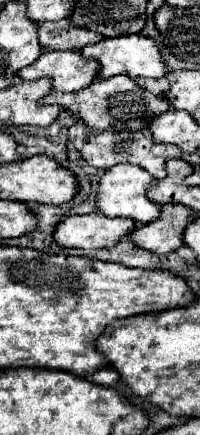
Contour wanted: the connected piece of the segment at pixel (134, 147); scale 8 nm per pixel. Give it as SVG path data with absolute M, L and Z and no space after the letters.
M78 121L70 127L70 141L80 151L80 155L86 159L86 163L92 167L108 169L118 163L132 163L132 165L138 165L138 167L146 169L148 173L156 175L158 179L166 177L166 161L172 157L180 157L178 147L166 145L166 143L154 143L148 127L142 127L140 131L114 131L112 127L104 129L104 131L92 131L82 121Z

